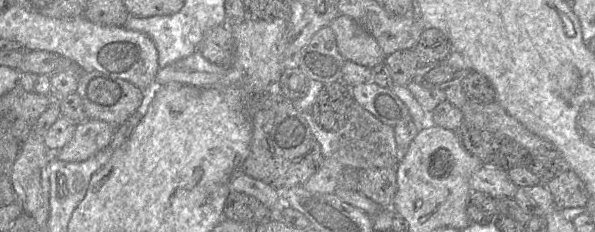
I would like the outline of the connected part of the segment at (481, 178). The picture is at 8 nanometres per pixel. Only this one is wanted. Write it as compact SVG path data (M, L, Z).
M483 164L474 172L470 179L472 191L482 191L488 193L494 198L513 198L519 188L508 176L507 171L494 165Z

